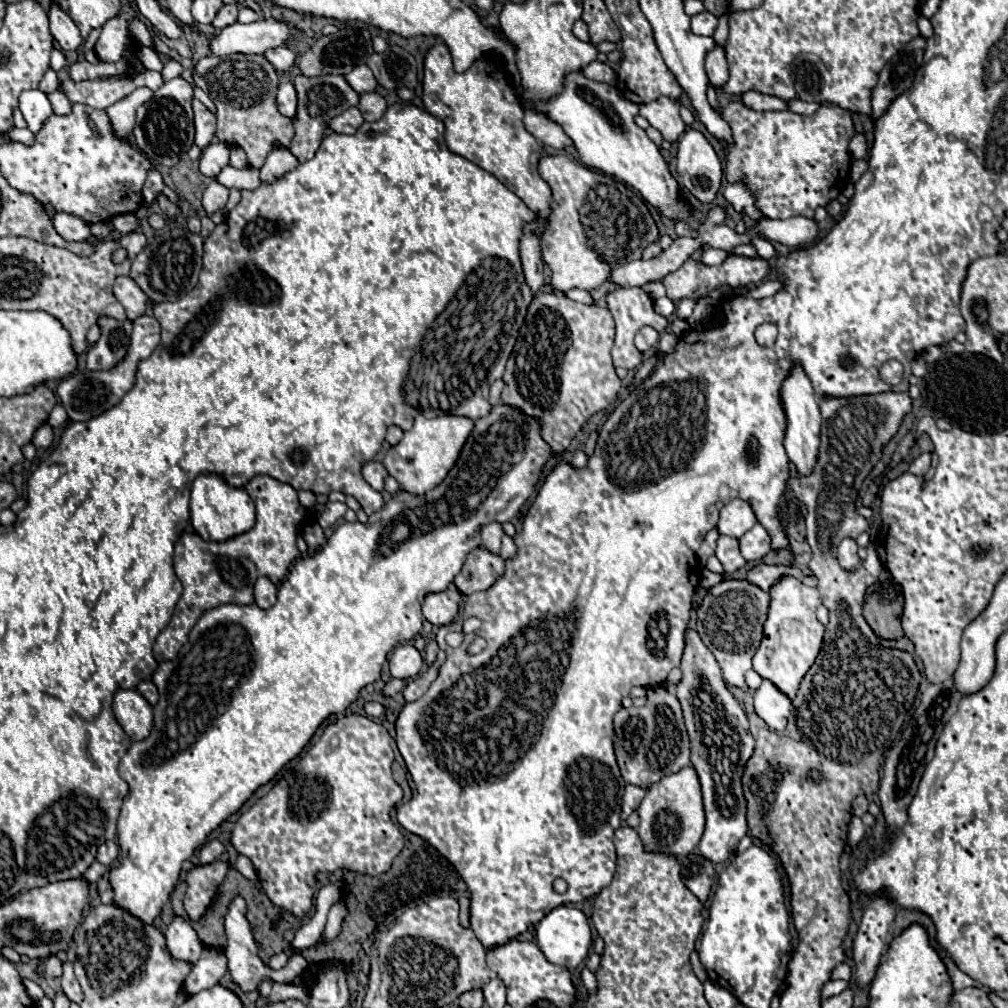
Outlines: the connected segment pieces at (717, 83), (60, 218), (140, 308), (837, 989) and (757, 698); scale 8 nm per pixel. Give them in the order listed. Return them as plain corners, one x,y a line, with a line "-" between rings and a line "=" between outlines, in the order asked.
720,45
710,49
706,55
706,73
714,87
722,87
726,83
726,53
=
54,211
52,221
56,231
66,239
66,241
84,241
90,237
90,223
86,223
82,217
64,213
64,211
=
118,277
114,283
114,295
124,305
128,319
134,321
136,317
144,315
148,297
146,293
142,293
142,289
138,287
138,283
132,277
=
828,981
828,983
822,987
820,997
822,997
822,1001
826,1001
826,999
830,999
830,997
834,997
834,995
840,995
846,987
848,987
846,981
=
762,681
760,689
756,691
754,695
754,707
756,707
756,715
760,719
764,719
764,723
782,733
786,729
786,721
788,721
788,715
792,711
792,701
782,695
770,681

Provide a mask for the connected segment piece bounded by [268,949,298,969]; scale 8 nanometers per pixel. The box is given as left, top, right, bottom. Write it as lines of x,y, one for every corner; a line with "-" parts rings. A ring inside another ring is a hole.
284,949
282,953
278,953
278,955
274,955
274,957
270,959
268,967
270,967
270,969
282,969
282,967
290,961
290,957
296,955
296,953
298,953
298,951
294,951
294,949

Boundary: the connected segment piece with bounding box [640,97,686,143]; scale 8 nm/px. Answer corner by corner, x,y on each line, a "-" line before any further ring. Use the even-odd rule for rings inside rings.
660,97
656,101
640,105
640,115
652,127
656,127
662,133
662,137
666,141
670,141
670,143
678,141
678,137
686,131
684,121
678,117
678,105
676,105
676,101
672,101
668,97

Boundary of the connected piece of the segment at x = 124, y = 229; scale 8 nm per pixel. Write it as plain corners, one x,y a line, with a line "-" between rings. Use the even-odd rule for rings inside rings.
122,213
122,215
114,215
110,221
112,221
114,229
118,229
120,233
130,233
130,231
134,231
134,229
136,229
136,225
138,225
138,221
136,221
134,213

